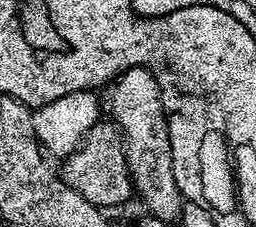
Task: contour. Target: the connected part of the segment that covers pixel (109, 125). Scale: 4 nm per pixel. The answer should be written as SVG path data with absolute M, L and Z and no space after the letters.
M100 120L92 128L88 128L85 138L68 155L61 159L61 178L68 186L74 189L96 207L122 206L131 197L135 197L134 182L130 179L130 169L126 159L126 143L121 130L110 120Z

